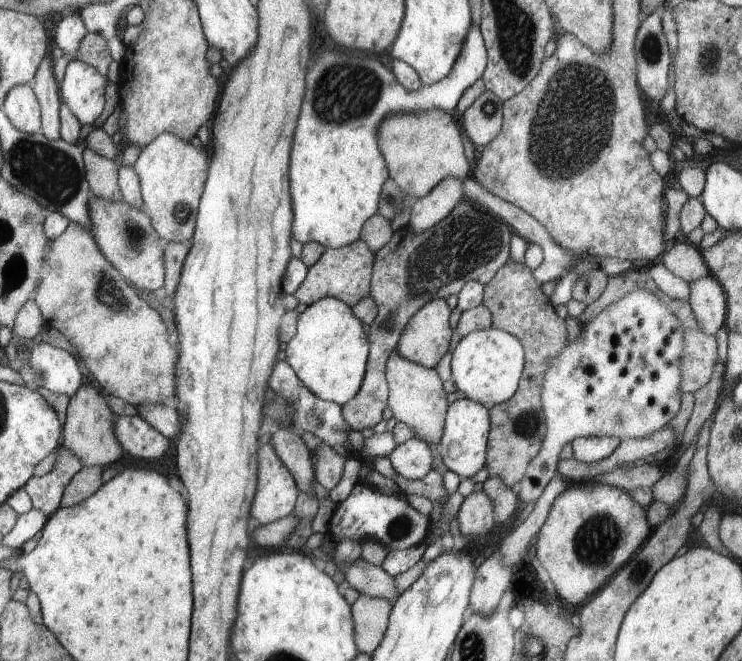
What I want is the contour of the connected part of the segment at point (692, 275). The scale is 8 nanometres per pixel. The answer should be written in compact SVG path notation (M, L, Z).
M674 241L660 260L670 272L689 284L708 275L708 268L700 252L694 248L694 244L688 244L688 242Z

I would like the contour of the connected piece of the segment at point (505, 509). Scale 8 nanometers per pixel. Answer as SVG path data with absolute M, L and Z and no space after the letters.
M498 475L483 482L483 490L493 500L496 522L508 520L521 507L516 488L509 489Z

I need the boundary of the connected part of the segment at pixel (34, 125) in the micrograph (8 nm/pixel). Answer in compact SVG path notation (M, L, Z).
M32 82L15 86L10 90L2 107L10 122L19 131L26 134L40 132L43 126L42 110L39 98L32 88Z

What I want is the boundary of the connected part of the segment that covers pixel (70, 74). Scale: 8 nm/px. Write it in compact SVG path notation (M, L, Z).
M72 59L60 84L61 100L84 125L94 124L104 110L106 80L95 66Z

